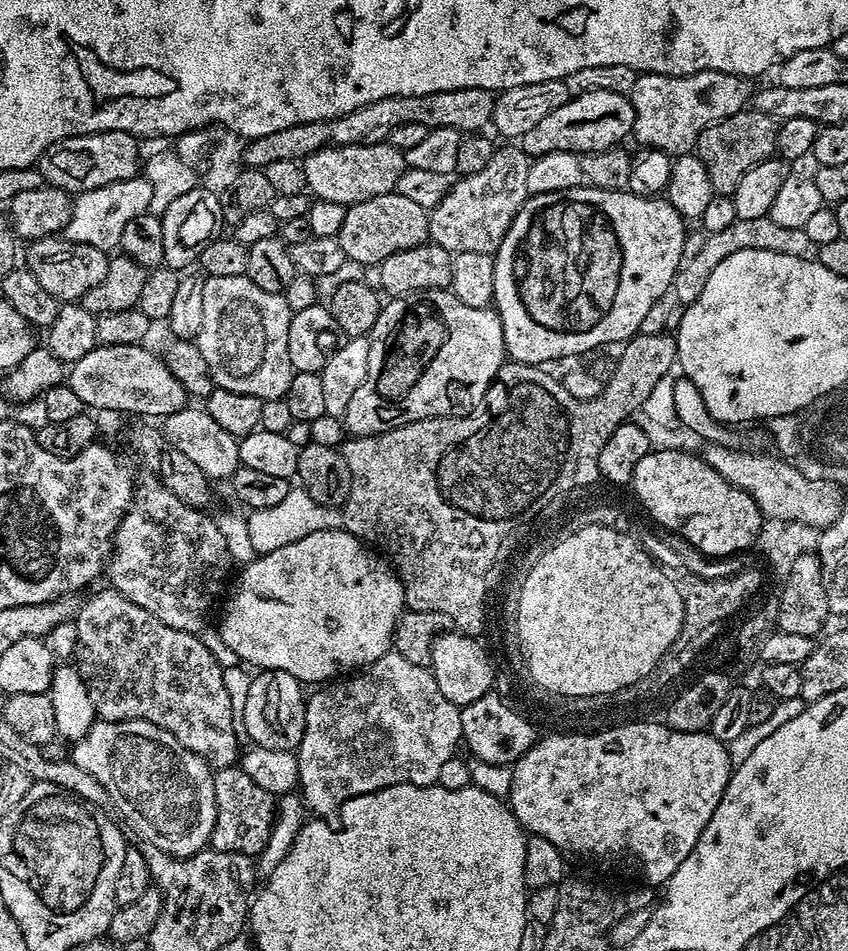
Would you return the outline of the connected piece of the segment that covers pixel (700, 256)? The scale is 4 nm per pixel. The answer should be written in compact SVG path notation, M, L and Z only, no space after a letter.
M766 215L762 218L746 218L738 220L732 225L727 226L726 230L721 230L712 235L703 237L704 245L696 253L689 255L683 261L682 267L676 274L674 281L674 293L680 306L691 306L694 301L702 294L702 286L706 278L722 262L722 258L730 258L730 254L738 254L738 250L774 250L778 254L790 254L791 256L804 256L813 247L810 238L806 238L804 228L791 228L790 226L778 226L771 216Z

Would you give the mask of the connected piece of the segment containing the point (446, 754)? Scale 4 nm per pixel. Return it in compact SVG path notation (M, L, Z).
M389 650L385 656L378 658L373 664L367 668L357 671L349 680L345 678L337 679L335 682L325 683L316 693L307 697L304 706L304 733L302 734L302 742L298 749L296 761L298 762L298 770L300 771L299 791L302 793L302 799L309 809L312 808L317 817L331 817L337 810L343 806L347 800L362 794L370 794L377 792L383 788L390 786L398 786L399 784L413 784L419 788L427 788L429 784L435 784L438 773L442 770L445 762L450 762L452 756L457 755L458 749L461 747L463 734L462 722L460 721L460 708L450 702L450 698L446 698L446 694L442 694L442 690L438 690L438 682L436 676L432 673L431 667L423 668L414 662L406 662L406 658L402 658L400 653L395 650Z

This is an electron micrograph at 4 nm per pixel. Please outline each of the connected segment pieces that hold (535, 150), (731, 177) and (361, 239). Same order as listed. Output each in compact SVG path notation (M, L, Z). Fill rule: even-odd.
M599 88L593 92L579 93L575 98L570 98L566 106L558 106L558 110L546 114L542 122L537 122L532 129L518 138L518 147L530 158L546 156L555 152L574 152L583 154L586 152L604 152L608 148L623 145L624 139L633 135L636 126L634 106L628 96L614 94L610 88Z
M745 110L711 124L700 132L696 140L694 154L706 166L706 174L710 174L712 191L718 196L731 197L738 190L738 182L749 170L754 170L763 160L773 159L776 152L777 121L762 115L755 110Z
M396 191L387 192L378 198L351 205L342 222L338 239L347 259L363 266L378 266L383 260L390 258L390 254L398 254L398 250L410 250L425 243L429 239L429 215L428 210L410 202L410 199L404 198L402 194Z

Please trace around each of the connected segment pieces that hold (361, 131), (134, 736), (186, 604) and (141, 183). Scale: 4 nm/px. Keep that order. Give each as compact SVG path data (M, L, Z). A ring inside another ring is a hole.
M459 88L421 96L382 98L345 116L335 116L333 120L295 124L286 130L266 134L257 140L248 140L243 163L247 167L262 170L270 166L270 162L303 161L305 156L323 148L342 148L355 144L383 144L390 133L398 130L398 126L406 126L408 122L418 122L418 126L426 126L430 130L453 128L461 134L480 134L491 125L495 101L496 96L493 93L481 88Z
M97 719L86 735L71 745L70 758L102 782L112 799L112 808L120 811L119 819L125 825L128 823L141 836L139 839L143 843L153 844L158 850L181 858L209 847L216 821L214 769L201 756L194 754L194 750L186 750L186 746L182 746L174 734L162 730L162 726L148 720Z
M148 479L152 480L135 489L132 506L118 526L106 576L112 579L115 591L130 598L134 606L150 610L166 626L200 634L209 627L208 619L229 587L232 555L211 515L204 516L208 514L201 509L183 504L159 479Z
M140 174L133 180L81 192L73 199L70 222L63 230L63 239L71 244L89 244L105 250L119 249L122 229L129 224L130 218L138 218L138 214L149 211L150 206L151 184Z

